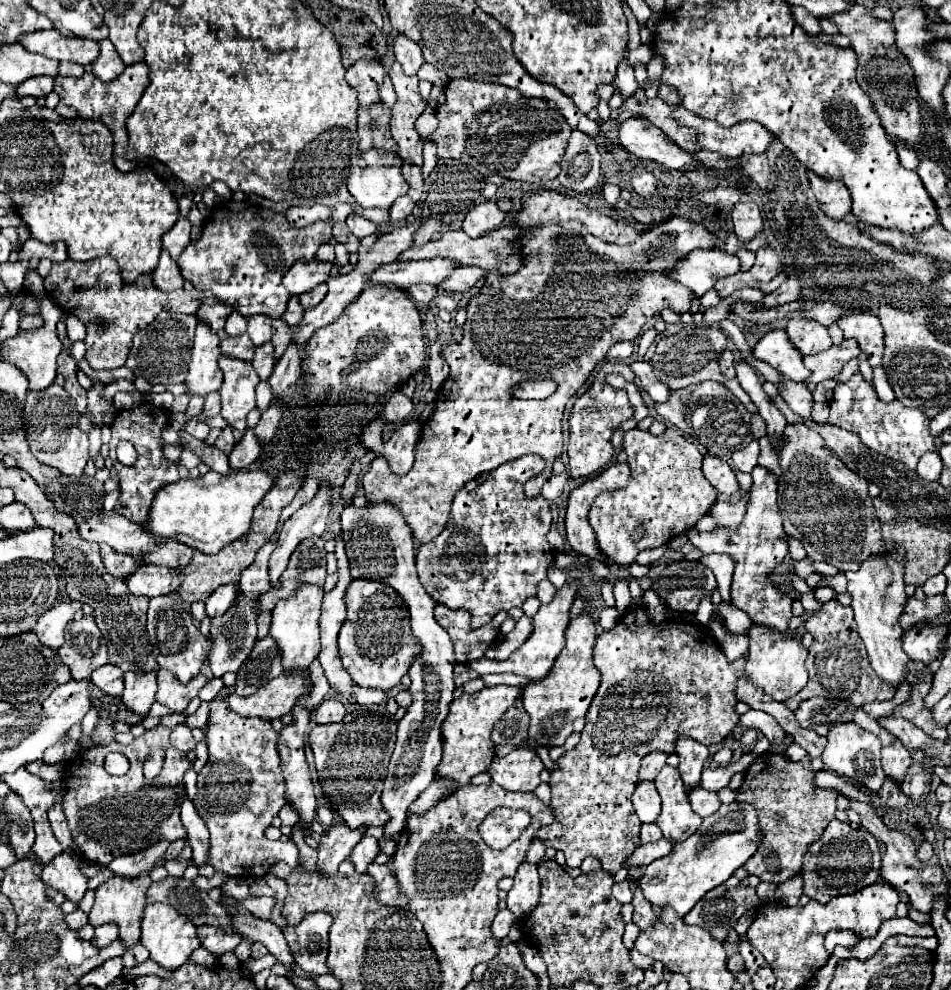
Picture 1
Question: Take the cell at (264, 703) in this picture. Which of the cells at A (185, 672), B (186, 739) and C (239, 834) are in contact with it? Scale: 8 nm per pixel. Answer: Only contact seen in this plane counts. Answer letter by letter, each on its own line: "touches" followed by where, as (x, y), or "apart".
A: apart
B: apart
C: touches (240, 714)

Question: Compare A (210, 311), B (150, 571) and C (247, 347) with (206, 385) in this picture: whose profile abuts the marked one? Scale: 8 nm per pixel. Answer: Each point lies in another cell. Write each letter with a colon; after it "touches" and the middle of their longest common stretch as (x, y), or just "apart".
A: touches (208, 327)
B: apart
C: touches (219, 343)

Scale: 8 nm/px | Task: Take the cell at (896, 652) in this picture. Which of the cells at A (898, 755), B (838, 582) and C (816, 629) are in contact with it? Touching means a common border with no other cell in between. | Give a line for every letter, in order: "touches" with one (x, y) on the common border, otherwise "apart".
A: apart
B: touches (845, 581)
C: touches (866, 651)

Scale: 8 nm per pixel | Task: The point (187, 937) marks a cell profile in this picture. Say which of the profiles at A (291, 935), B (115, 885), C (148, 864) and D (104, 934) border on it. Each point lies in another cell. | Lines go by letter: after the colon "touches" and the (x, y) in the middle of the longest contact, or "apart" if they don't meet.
A: apart
B: touches (140, 921)
C: apart
D: apart

